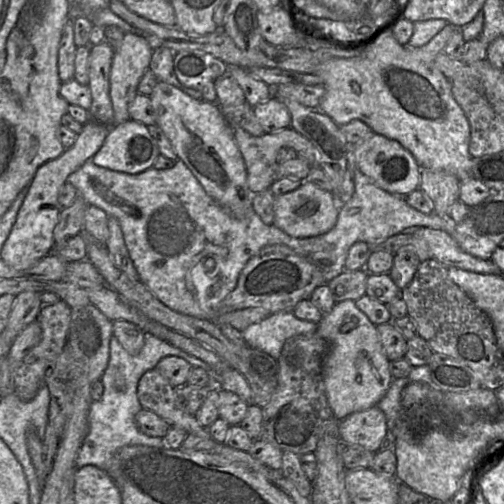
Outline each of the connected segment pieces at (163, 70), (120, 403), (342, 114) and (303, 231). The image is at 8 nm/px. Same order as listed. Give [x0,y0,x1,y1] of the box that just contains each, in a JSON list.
[[149,45,202,100],[76,332,211,472],[316,23,473,181],[273,181,339,238]]

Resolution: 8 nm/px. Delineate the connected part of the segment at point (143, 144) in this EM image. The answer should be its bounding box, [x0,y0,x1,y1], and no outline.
[91,119,159,174]

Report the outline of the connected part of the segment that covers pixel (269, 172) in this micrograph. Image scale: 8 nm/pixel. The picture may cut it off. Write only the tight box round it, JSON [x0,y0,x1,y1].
[232,126,318,194]

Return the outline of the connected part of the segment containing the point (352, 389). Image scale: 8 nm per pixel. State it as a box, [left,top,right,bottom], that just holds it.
[316,300,393,421]

